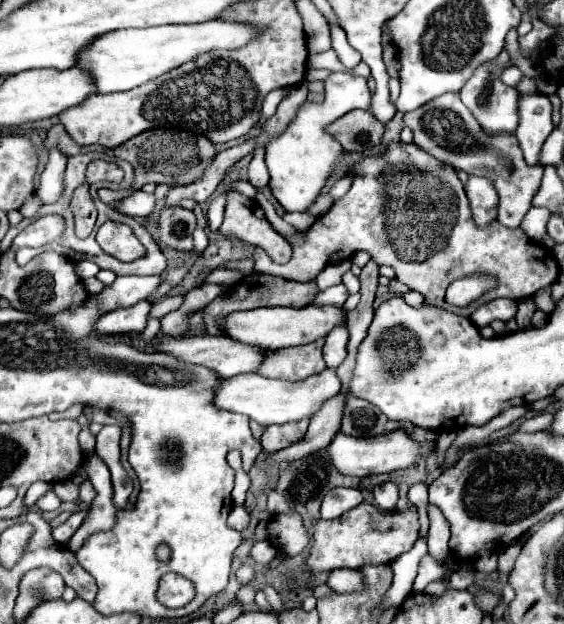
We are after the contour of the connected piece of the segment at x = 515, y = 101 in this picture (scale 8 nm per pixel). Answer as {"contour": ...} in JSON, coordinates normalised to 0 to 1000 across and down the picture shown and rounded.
{"contour":[[[892,80],[881,90],[881,96],[863,99],[860,106],[849,106],[842,112],[842,119],[835,122],[835,128],[814,147],[817,163],[835,176],[835,183],[846,189],[846,196],[853,199],[860,215],[867,215],[867,218],[878,218],[878,215],[888,215],[888,212],[913,215],[913,208],[920,202],[920,179],[917,179],[920,176],[920,151],[917,151],[913,141],[902,141],[885,128],[888,112],[899,99],[902,99],[902,83]]]}

